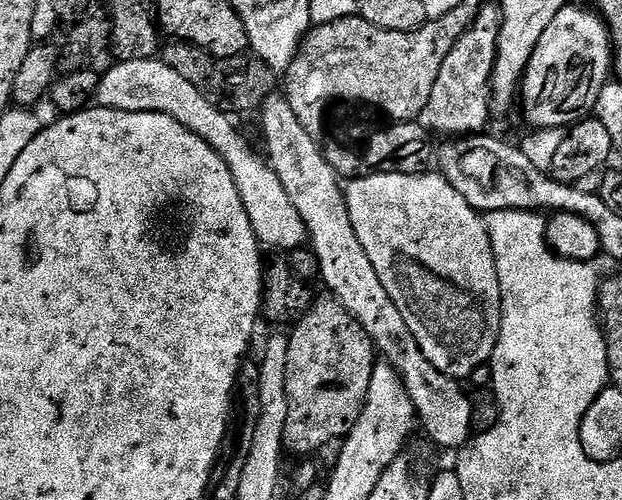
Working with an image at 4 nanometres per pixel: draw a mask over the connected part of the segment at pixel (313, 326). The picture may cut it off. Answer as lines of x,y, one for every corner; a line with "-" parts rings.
330,295
324,297
324,301
316,300
311,310
295,322
287,337
289,367
285,367
285,391
289,395
289,419
285,419
283,447
288,454
315,453
322,445
346,437
361,415
369,395
369,379
373,379
377,364
375,344
361,323
357,323
357,319
340,301

